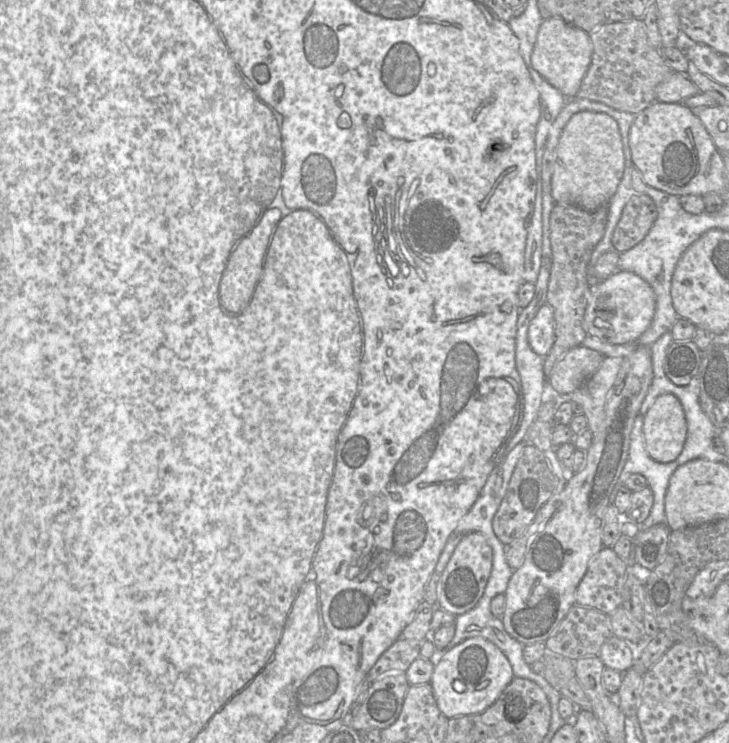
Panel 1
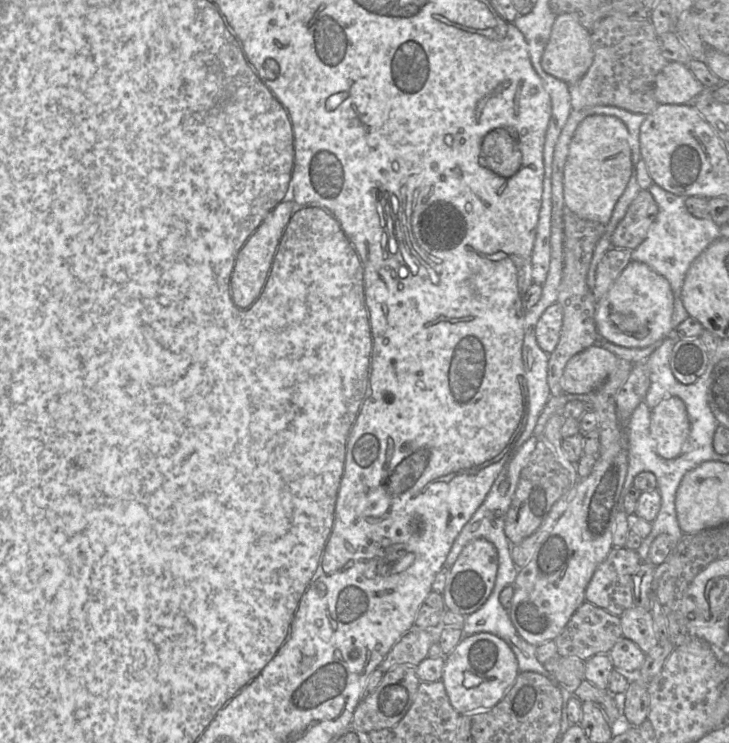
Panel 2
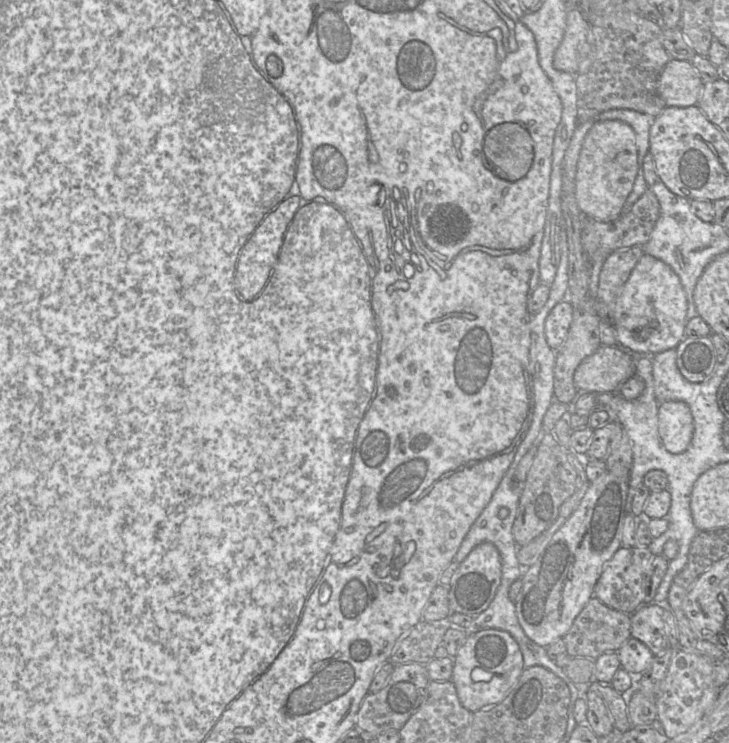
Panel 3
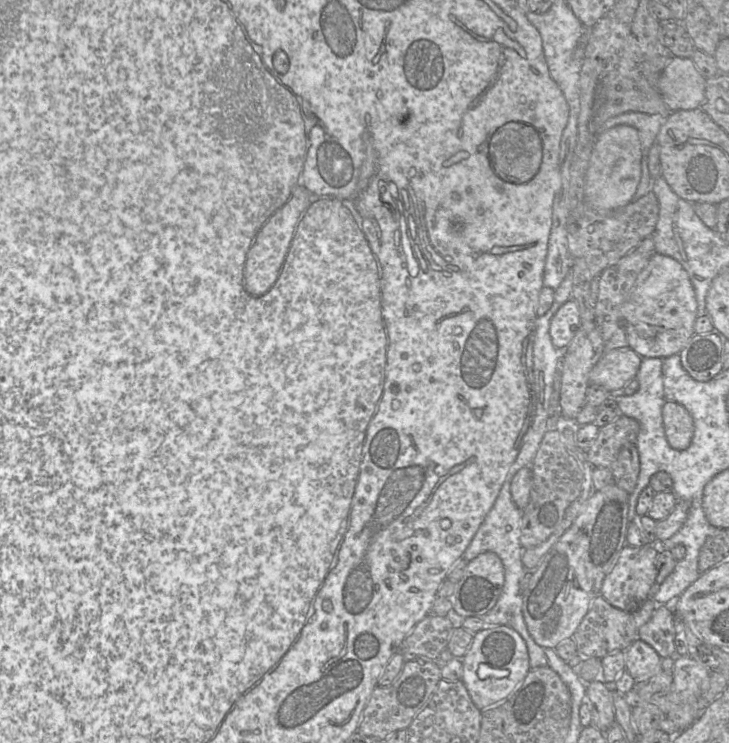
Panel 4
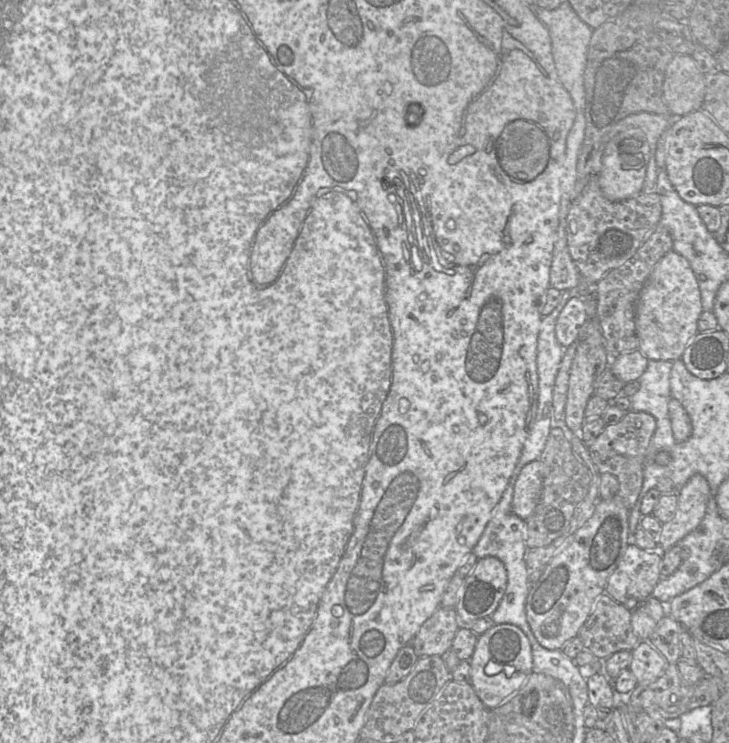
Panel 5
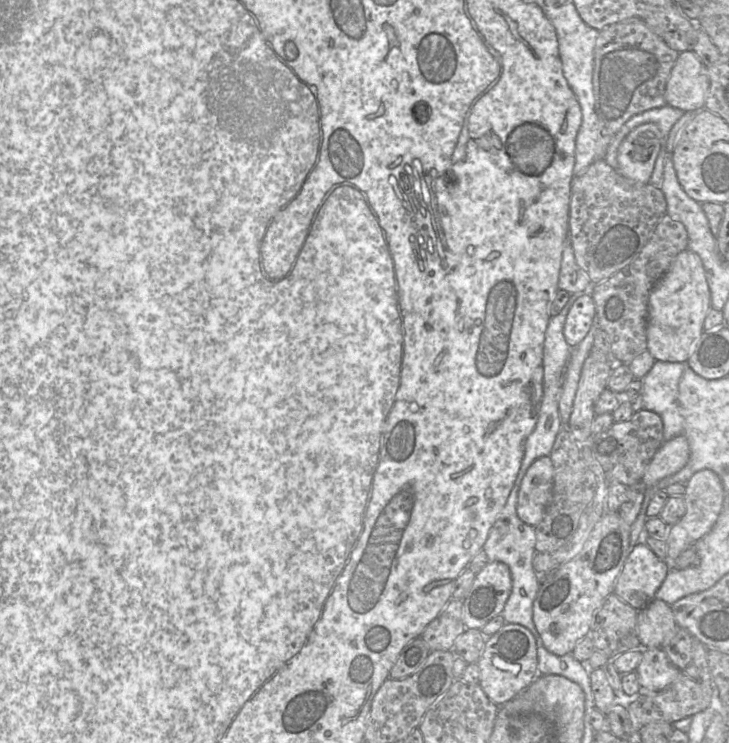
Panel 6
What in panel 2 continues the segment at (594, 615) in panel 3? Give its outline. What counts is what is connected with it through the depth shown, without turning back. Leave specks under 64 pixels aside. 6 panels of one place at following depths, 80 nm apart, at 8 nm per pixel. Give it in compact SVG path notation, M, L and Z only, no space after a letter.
M585 601L573 613L562 632L553 641L558 655L587 660L595 655L608 654L621 638L623 635L620 617Z

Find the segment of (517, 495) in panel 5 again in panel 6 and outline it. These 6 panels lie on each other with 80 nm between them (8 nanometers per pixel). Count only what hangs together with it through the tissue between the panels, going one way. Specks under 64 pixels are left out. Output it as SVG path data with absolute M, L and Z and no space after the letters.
M549 456L536 459L527 469L518 492L516 511L526 524L536 527L552 499L554 467Z

